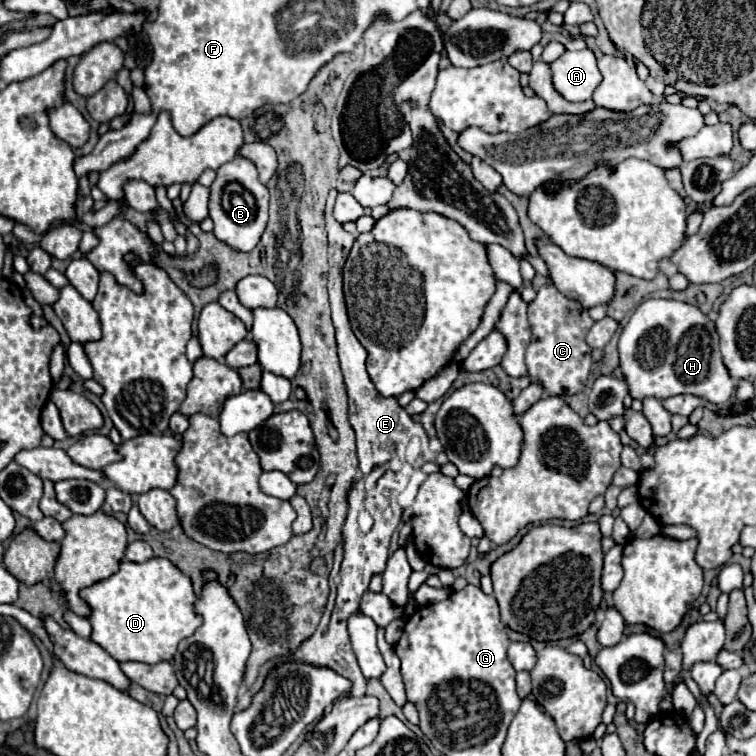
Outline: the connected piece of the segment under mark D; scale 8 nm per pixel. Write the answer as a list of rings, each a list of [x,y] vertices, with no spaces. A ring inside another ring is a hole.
[[[151,558],[147,562],[129,562],[123,560],[119,564],[119,570],[111,574],[105,580],[95,582],[93,586],[87,586],[79,592],[79,596],[89,604],[91,608],[91,640],[99,644],[103,650],[107,650],[117,662],[145,662],[145,664],[157,664],[163,660],[171,660],[177,652],[177,644],[191,636],[195,628],[201,624],[201,618],[193,612],[193,586],[191,580],[177,570],[167,558]]]

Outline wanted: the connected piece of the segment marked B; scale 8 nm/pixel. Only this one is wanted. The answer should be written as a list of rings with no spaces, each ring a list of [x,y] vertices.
[[[235,156],[231,162],[223,164],[217,170],[217,178],[211,184],[211,198],[209,198],[209,216],[215,224],[213,234],[217,240],[229,244],[237,252],[251,252],[265,228],[267,228],[267,204],[269,194],[267,188],[257,178],[257,168],[247,158]]]

